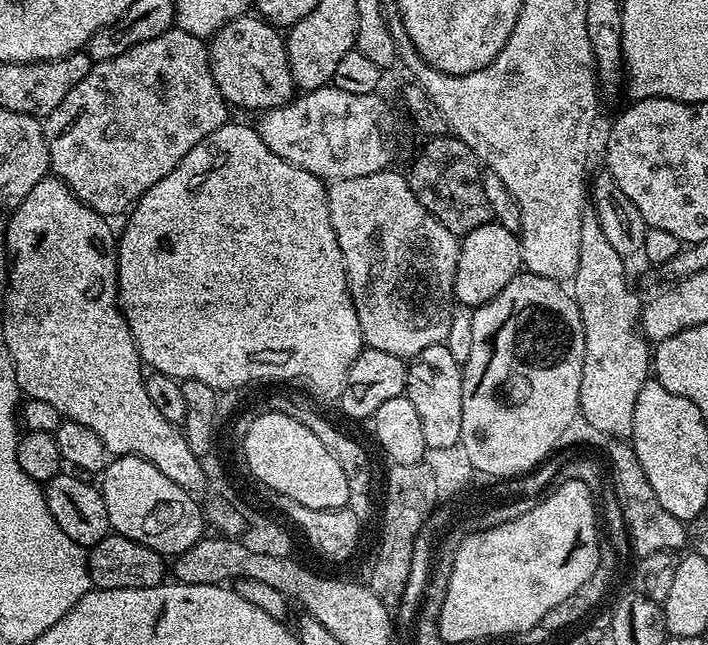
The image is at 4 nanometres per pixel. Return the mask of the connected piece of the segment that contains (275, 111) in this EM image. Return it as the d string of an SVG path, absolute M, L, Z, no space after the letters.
M331 86L314 88L297 95L287 104L271 108L269 112L259 113L254 127L257 134L266 142L278 158L290 161L294 166L314 174L325 182L345 180L346 178L362 178L366 174L385 171L392 160L392 151L396 144L392 141L392 112L383 100L383 95L346 94L346 90L338 90Z

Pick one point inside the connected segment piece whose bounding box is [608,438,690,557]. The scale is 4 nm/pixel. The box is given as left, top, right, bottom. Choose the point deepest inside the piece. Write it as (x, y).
(651, 529)

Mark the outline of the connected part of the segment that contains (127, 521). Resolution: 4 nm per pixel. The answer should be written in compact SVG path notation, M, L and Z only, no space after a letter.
M118 456L109 459L99 477L98 487L106 502L111 531L142 546L150 546L150 550L165 558L175 558L190 550L190 546L197 544L205 535L206 516L196 505L197 497L170 482L158 466L150 466L150 462L142 458Z

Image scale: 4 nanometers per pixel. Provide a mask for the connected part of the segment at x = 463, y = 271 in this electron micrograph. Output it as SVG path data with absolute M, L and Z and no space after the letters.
M498 223L483 224L461 237L458 262L455 268L453 297L459 304L480 307L490 301L513 280L521 268L520 239L517 233L506 230Z

